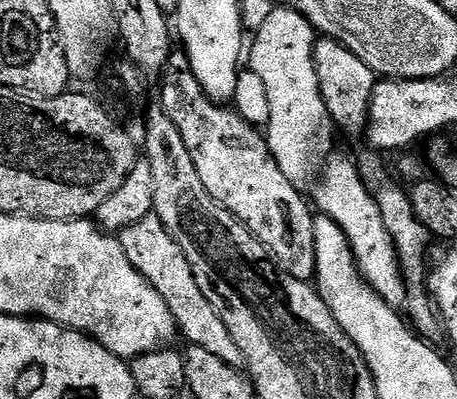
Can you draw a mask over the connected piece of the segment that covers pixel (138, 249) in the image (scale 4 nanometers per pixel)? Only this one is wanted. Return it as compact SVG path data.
M157 215L144 217L144 221L136 221L136 225L128 225L124 230L117 232L116 238L124 249L124 257L132 261L132 265L145 277L164 297L168 309L172 309L172 317L178 323L181 338L191 347L208 349L212 357L223 359L229 367L241 368L243 366L240 349L232 341L224 321L220 321L220 313L212 309L212 301L200 293L200 285L196 285L196 277L192 273L192 265L188 265L188 257L184 257L184 249L176 245L172 233L164 229Z

